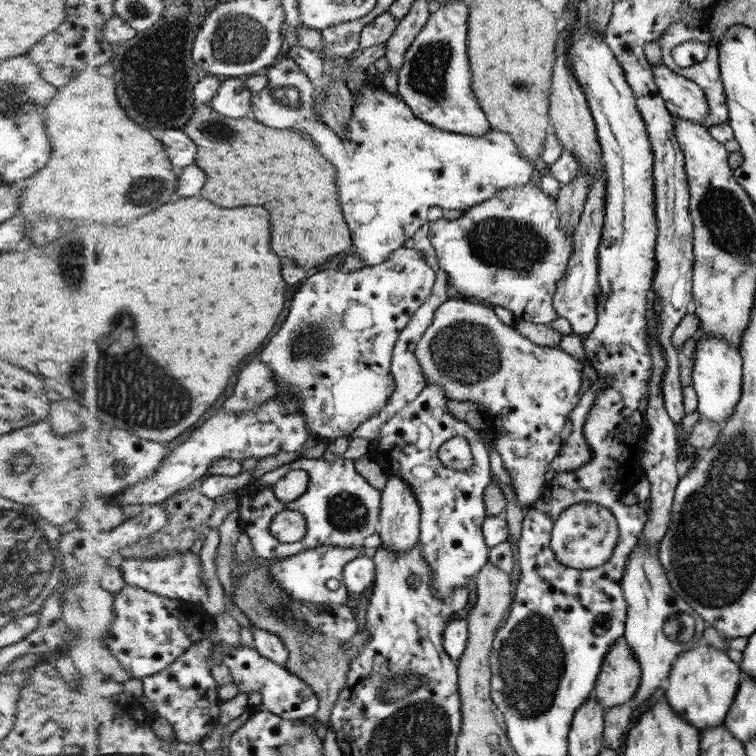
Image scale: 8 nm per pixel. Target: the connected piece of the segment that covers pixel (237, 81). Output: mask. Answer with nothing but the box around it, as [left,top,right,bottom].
[209,78,254,119]

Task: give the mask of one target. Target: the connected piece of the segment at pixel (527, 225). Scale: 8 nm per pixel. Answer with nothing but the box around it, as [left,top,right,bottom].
[429,181,575,324]

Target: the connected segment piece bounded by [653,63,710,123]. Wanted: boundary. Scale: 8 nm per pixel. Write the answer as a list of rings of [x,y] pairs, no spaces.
[[[663,63],[653,65],[653,73],[671,115],[680,115],[692,122],[702,123],[706,120],[710,112],[709,101],[705,90],[697,82],[670,70]]]

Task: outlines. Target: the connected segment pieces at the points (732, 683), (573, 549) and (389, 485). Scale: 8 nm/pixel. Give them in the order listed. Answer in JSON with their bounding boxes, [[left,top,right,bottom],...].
[[665,641,740,733],[552,503,619,570],[381,474,421,552]]

